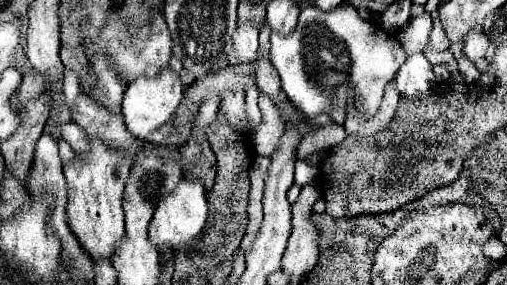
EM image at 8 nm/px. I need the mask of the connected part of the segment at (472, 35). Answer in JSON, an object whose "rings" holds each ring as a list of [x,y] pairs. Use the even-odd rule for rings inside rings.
{"rings":[[[474,27],[466,33],[464,37],[464,53],[470,61],[476,61],[476,59],[482,59],[484,53],[488,49],[488,37],[484,35],[484,31],[480,27]]]}

